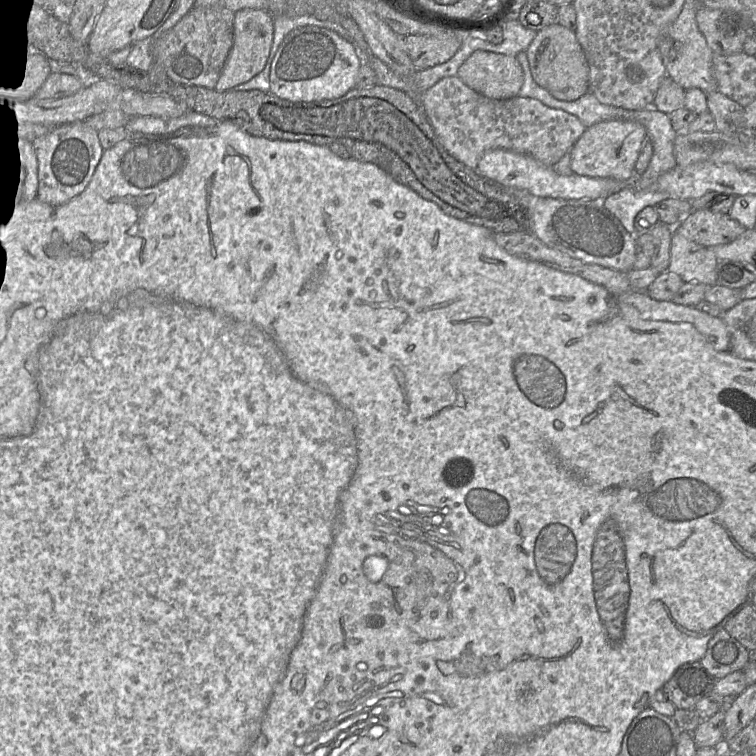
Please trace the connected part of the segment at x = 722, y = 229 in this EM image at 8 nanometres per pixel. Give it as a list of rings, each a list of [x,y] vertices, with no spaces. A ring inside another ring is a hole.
[[[694,209],[674,228],[678,228],[686,238],[704,247],[732,242],[746,230],[727,214],[699,209]]]

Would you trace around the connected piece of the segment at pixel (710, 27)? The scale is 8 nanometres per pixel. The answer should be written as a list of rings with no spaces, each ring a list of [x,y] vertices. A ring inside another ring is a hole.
[[[699,7],[696,22],[715,54],[731,55],[743,51],[753,22],[740,13]]]

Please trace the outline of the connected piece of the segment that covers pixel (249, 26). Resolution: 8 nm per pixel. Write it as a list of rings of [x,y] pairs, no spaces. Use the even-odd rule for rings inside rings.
[[[242,9],[235,13],[234,40],[214,89],[226,91],[249,81],[263,70],[274,37],[274,16],[262,9]]]

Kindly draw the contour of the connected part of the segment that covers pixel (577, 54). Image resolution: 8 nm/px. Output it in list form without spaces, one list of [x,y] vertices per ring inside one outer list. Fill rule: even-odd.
[[[559,23],[549,25],[537,32],[526,53],[534,80],[555,98],[575,101],[589,91],[589,66],[574,31]]]

